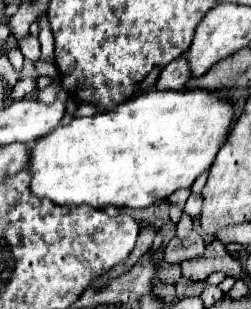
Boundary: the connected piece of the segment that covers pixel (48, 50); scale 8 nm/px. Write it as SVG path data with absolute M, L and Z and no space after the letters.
M40 16L38 24L42 26L42 32L38 36L40 44L42 44L42 56L40 56L40 60L52 62L54 60L54 40L52 40L52 32L50 32L50 26L48 26L48 18Z

